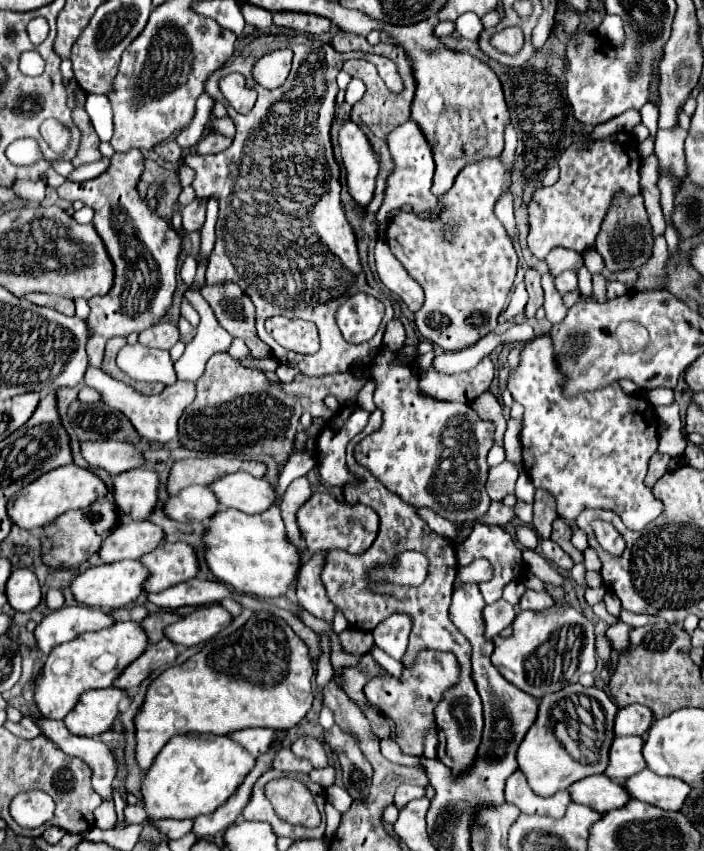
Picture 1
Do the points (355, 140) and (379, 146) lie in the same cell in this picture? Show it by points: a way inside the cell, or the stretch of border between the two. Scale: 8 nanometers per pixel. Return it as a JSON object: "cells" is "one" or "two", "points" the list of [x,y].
{"cells":"two","points":[[350,119],[365,130],[369,144],[372,146],[372,151],[379,155],[380,168],[375,182],[374,196],[370,203],[364,205],[363,209]]}

